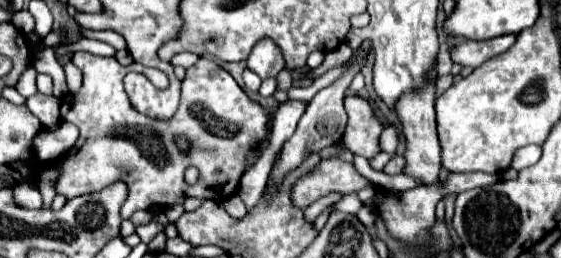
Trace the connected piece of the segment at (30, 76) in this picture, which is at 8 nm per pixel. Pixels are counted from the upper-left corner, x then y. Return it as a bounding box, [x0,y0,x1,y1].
[16,63,38,97]

